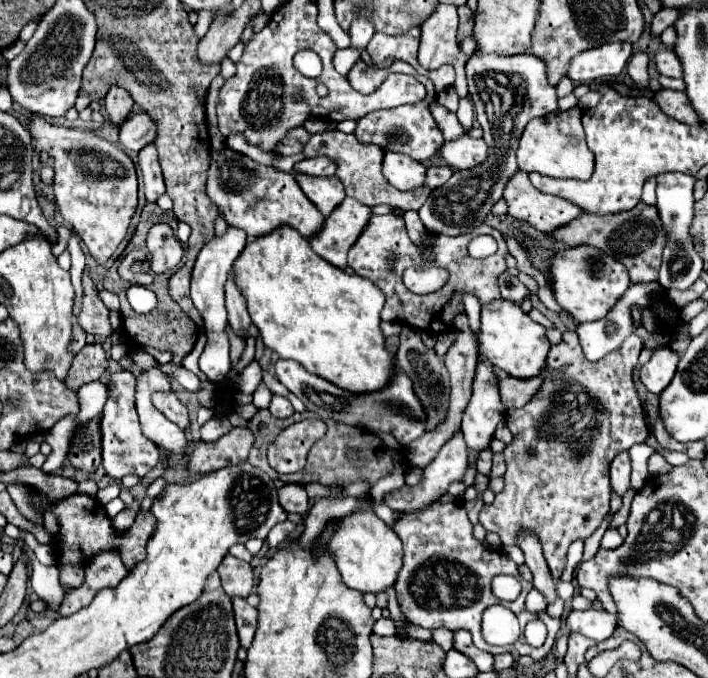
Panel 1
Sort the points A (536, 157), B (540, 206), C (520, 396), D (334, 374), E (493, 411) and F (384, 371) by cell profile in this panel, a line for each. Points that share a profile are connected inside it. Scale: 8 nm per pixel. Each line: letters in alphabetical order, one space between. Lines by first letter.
A
B
C
D F
E

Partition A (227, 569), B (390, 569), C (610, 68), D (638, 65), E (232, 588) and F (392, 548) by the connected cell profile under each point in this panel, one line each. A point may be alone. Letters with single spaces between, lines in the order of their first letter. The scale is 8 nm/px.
A E
B F
C
D

